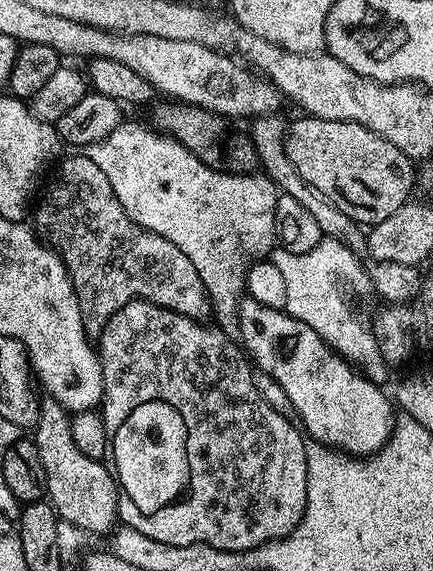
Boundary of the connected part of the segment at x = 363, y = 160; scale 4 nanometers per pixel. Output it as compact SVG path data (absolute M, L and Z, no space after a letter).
M301 115L298 121L289 121L284 138L285 151L287 159L291 161L291 166L295 167L295 171L302 176L302 179L310 184L311 187L317 188L319 191L327 195L328 199L331 199L335 206L339 207L340 211L343 211L344 215L349 216L353 221L360 223L365 227L372 227L379 224L383 219L387 219L387 215L395 215L395 211L399 211L399 207L403 207L405 202L410 200L411 194L409 193L413 189L413 181L415 185L415 162L412 157L403 155L403 151L399 151L399 147L395 147L395 143L387 143L387 139L383 139L379 135L375 135L375 131L371 131L367 127L363 127L359 123L354 121L324 121L318 117L311 117L308 115Z

